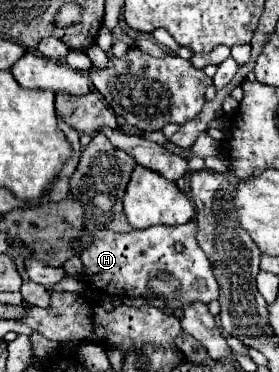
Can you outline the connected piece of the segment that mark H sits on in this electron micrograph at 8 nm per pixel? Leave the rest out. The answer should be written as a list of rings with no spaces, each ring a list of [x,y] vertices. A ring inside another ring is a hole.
[[[188,222],[184,226],[152,226],[146,230],[132,230],[128,234],[118,234],[110,230],[94,232],[92,244],[82,252],[80,260],[84,264],[86,280],[106,294],[114,298],[136,298],[150,296],[148,280],[158,274],[170,274],[180,282],[174,300],[168,300],[168,306],[182,308],[192,304],[194,300],[202,300],[210,304],[218,298],[218,284],[212,276],[212,266],[204,256],[202,248],[196,244],[196,222]],[[180,242],[184,246],[182,252],[174,250],[174,244]]]

